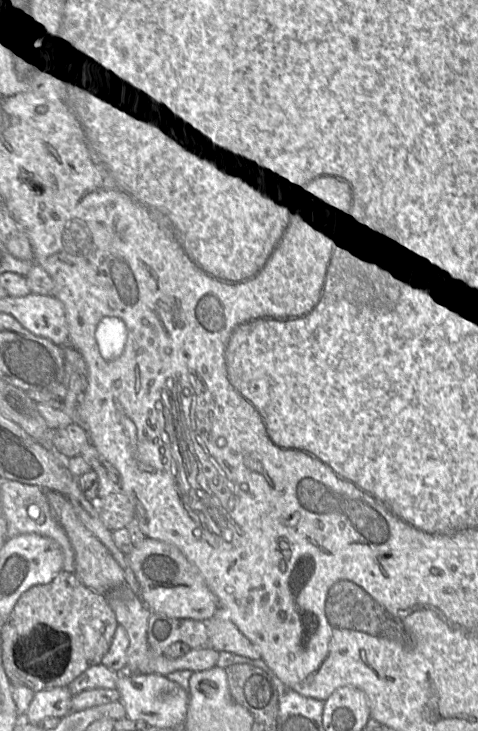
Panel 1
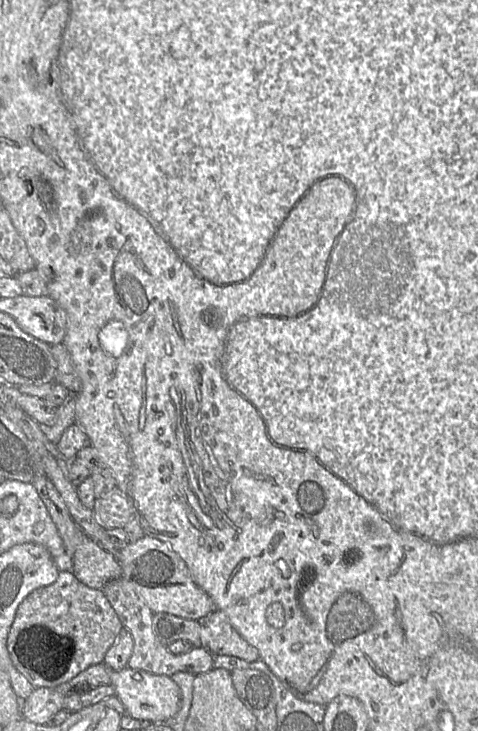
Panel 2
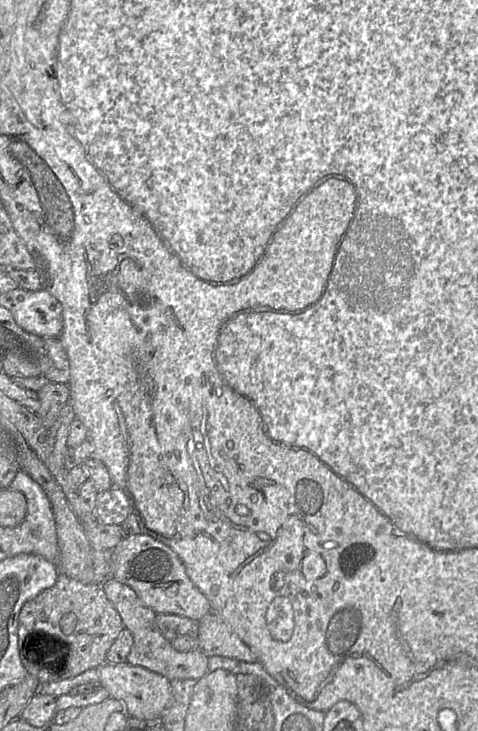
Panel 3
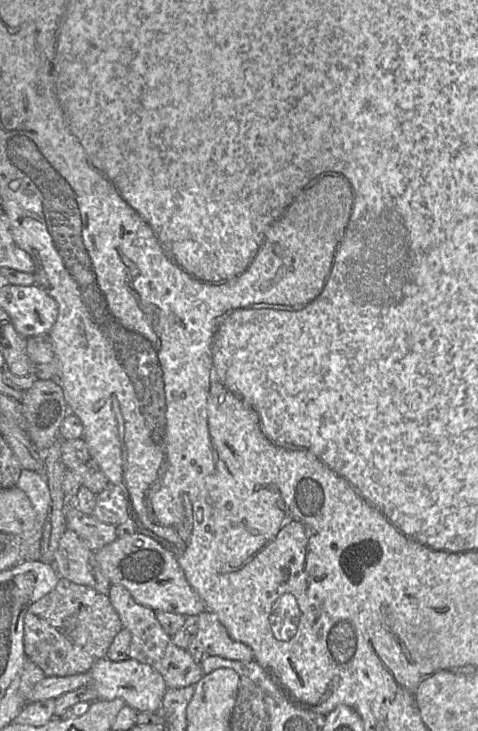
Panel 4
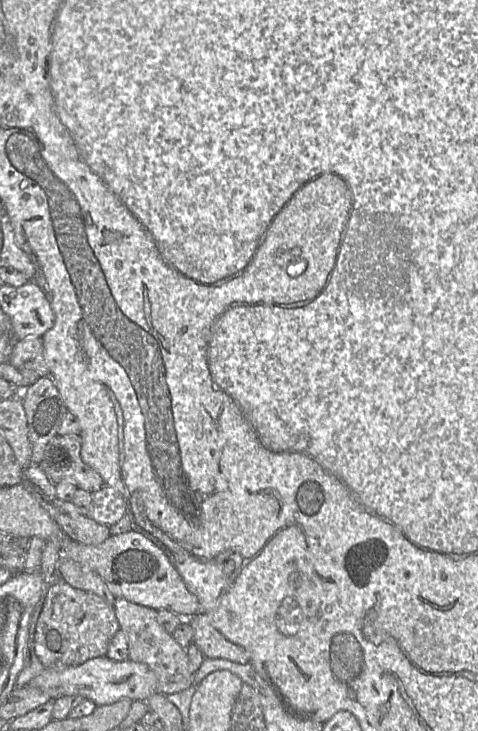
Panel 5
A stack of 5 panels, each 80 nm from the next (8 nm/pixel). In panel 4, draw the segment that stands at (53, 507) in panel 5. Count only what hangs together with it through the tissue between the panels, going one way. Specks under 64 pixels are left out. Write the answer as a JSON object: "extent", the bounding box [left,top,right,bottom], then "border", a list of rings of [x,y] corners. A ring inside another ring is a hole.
{"extent":[65,504,118,552],"border":[[[74,504],[65,513],[66,528],[74,531],[93,552],[118,538],[116,526],[100,522],[93,515],[85,515]]]}

